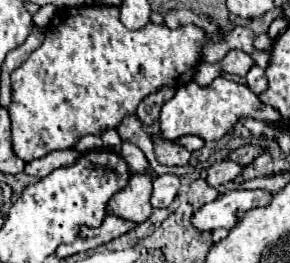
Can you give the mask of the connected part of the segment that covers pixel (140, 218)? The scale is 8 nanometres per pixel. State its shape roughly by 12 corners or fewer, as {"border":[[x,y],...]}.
{"border":[[132,175],[108,201],[108,213],[144,223],[152,215],[152,179]]}

